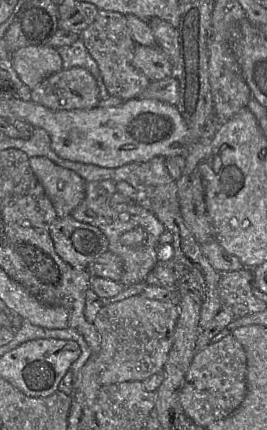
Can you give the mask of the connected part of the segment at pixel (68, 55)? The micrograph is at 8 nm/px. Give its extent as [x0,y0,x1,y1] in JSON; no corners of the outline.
[57,38,110,100]

